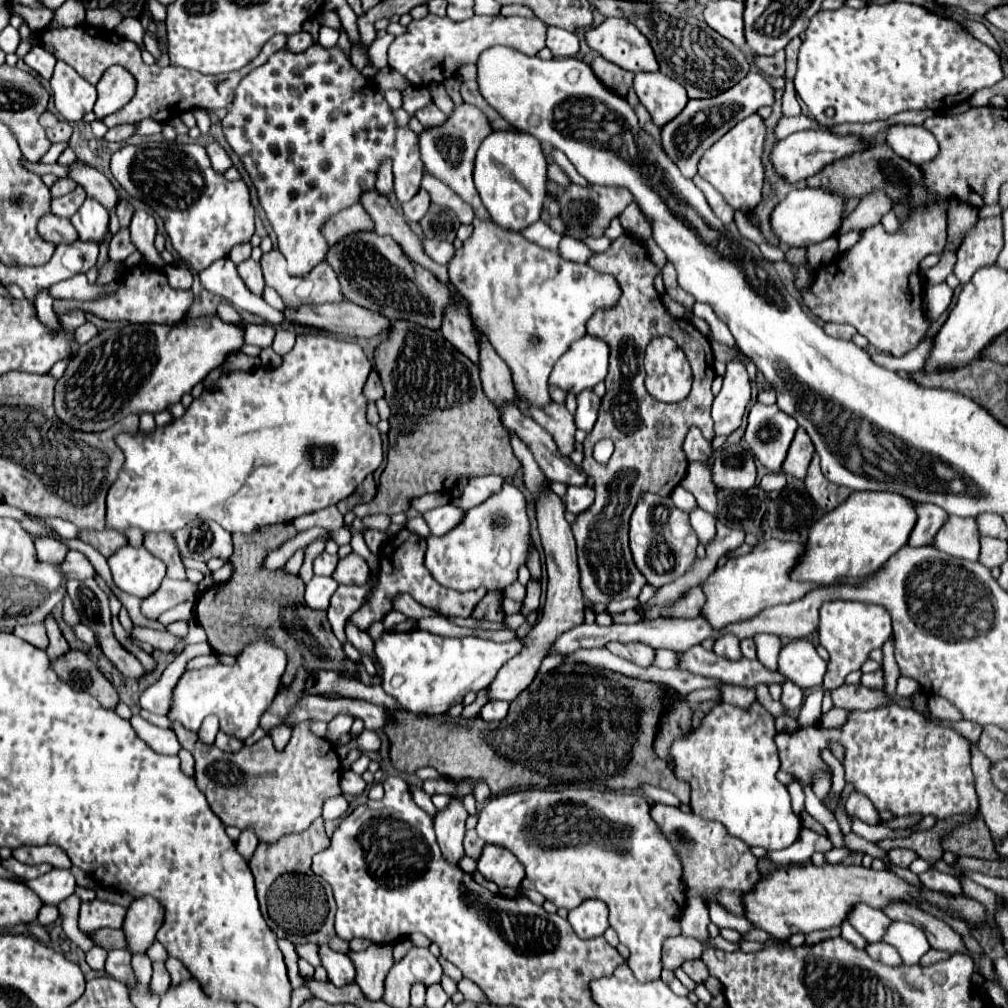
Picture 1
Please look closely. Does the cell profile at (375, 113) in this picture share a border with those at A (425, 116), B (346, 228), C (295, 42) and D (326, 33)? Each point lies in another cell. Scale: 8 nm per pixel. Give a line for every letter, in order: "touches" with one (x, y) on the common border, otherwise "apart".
A: apart
B: touches (331, 218)
C: touches (299, 51)
D: touches (325, 46)

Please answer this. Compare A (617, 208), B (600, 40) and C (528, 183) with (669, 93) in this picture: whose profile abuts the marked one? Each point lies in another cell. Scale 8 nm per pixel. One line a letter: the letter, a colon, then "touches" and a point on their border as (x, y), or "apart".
A: apart
B: touches (646, 71)
C: apart

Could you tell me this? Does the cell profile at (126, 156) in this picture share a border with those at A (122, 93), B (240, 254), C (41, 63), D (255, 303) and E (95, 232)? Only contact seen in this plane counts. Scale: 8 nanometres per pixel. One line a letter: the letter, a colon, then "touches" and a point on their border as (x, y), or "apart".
A: apart
B: touches (235, 246)
C: apart
D: touches (211, 264)
E: apart

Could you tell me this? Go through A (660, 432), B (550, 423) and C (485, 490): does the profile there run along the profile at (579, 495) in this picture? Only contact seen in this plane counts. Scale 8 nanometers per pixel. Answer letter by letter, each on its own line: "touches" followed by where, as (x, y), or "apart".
A: touches (591, 504)
B: apart
C: apart

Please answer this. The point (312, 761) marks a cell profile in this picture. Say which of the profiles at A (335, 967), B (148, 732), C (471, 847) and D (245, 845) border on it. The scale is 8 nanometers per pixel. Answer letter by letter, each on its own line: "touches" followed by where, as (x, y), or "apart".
A: apart
B: touches (176, 737)
C: apart
D: touches (253, 833)

